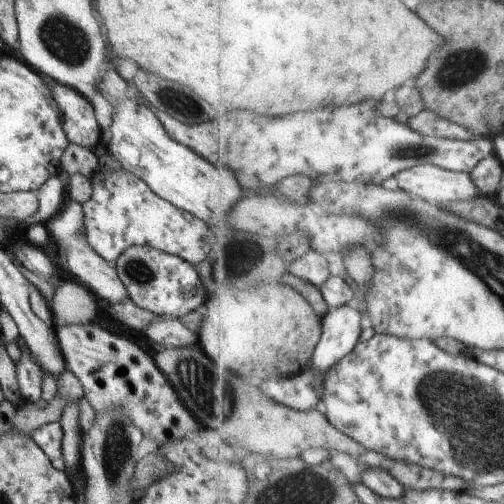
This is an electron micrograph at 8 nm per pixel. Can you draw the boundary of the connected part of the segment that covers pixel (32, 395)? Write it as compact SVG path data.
M21 347L20 351L21 356L19 356L19 360L13 362L18 392L29 403L35 403L41 396L42 373L30 359L28 349Z

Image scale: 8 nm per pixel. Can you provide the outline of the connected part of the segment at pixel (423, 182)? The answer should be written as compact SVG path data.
M423 163L400 171L394 178L411 197L437 204L471 201L483 195L473 185L471 173L451 171L432 163Z

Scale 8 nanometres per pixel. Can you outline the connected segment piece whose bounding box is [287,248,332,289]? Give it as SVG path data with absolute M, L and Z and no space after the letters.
M309 248L305 256L287 267L287 272L319 289L332 276L327 258L323 253L316 252L313 248Z

